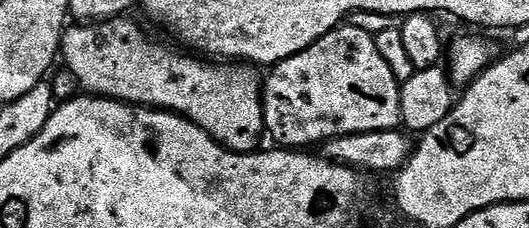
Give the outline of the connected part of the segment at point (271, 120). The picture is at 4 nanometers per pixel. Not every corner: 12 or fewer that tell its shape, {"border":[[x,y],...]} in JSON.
{"border":[[351,23],[263,81],[294,151],[401,125],[402,82]]}

